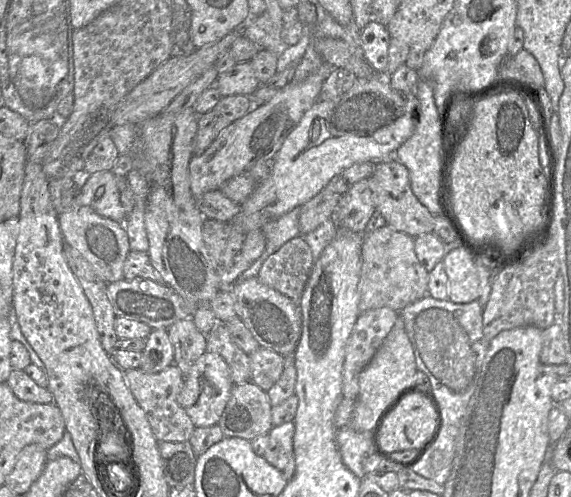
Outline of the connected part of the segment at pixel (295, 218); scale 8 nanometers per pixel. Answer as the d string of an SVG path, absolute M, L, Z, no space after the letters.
M296 207L283 216L270 220L262 227L262 232L266 239L266 246L263 254L251 267L242 273L236 282L254 278L262 267L263 262L278 251L285 243L301 235L299 227L300 207Z

